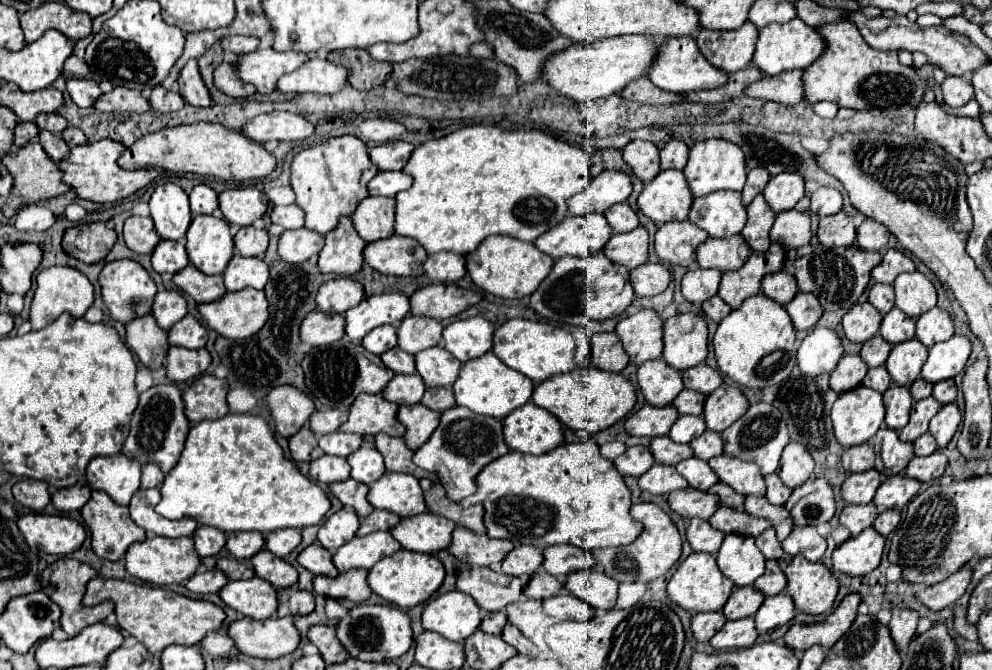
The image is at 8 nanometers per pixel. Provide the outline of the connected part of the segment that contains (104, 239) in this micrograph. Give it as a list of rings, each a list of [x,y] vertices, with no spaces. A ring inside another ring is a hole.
[[[93,222],[91,226],[81,224],[69,228],[63,236],[63,248],[69,256],[85,264],[95,264],[107,256],[115,240],[117,234],[113,228],[107,228],[107,224],[103,222]]]

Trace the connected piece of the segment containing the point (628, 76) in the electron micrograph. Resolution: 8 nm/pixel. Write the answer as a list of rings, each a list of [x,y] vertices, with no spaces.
[[[617,36],[593,44],[573,44],[547,60],[543,80],[547,80],[559,94],[579,102],[619,94],[625,84],[647,78],[645,72],[649,72],[649,64],[657,54],[657,44],[659,42],[653,36]]]

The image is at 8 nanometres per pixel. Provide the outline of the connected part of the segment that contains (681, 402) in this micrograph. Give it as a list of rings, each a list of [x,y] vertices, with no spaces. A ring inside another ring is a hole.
[[[683,390],[673,400],[673,406],[677,408],[679,414],[693,414],[693,416],[697,416],[697,414],[703,412],[703,402],[705,402],[705,396],[701,392]]]

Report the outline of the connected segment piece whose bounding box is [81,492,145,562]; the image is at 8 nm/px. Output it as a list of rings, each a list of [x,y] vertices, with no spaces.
[[[93,492],[91,500],[81,508],[81,516],[85,520],[85,526],[91,532],[91,546],[93,552],[99,558],[117,562],[129,548],[129,544],[133,542],[141,542],[145,540],[145,530],[139,528],[131,516],[129,516],[129,508],[127,506],[117,506],[105,492]]]

